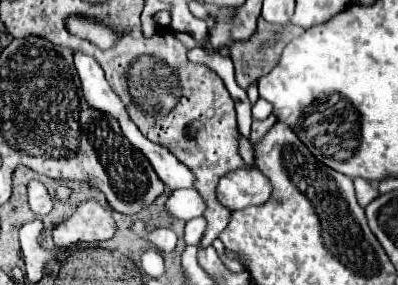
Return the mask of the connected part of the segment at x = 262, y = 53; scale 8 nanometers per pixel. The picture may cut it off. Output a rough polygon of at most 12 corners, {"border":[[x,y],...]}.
{"border":[[259,17],[255,35],[233,43],[239,87],[267,75],[283,47],[303,29]]}

